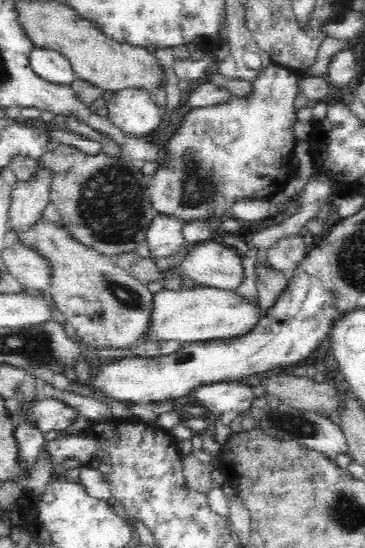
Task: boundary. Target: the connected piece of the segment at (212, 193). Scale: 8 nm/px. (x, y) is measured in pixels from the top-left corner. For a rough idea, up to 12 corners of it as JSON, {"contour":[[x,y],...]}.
{"contour":[[298,76],[188,108],[148,177],[181,224],[283,192]]}

